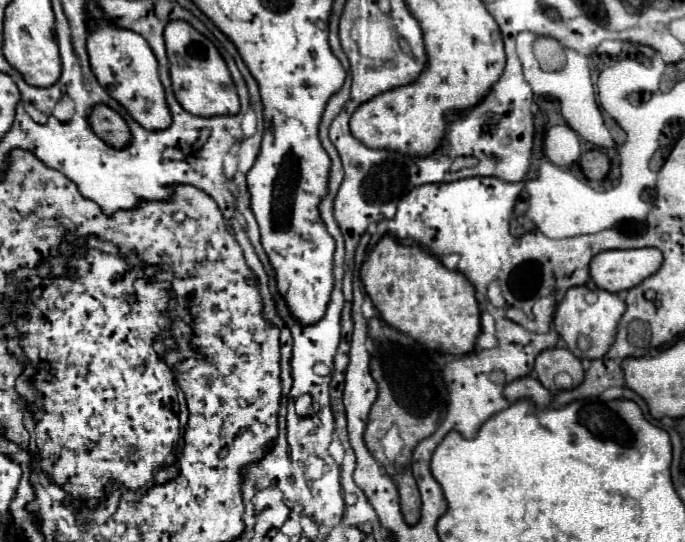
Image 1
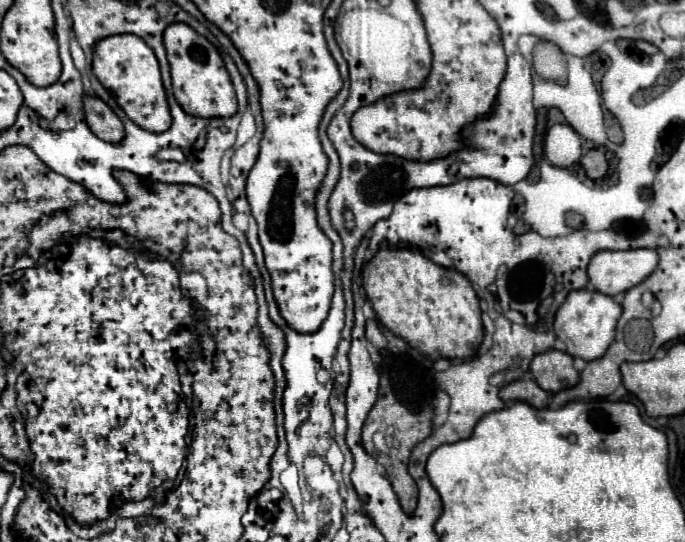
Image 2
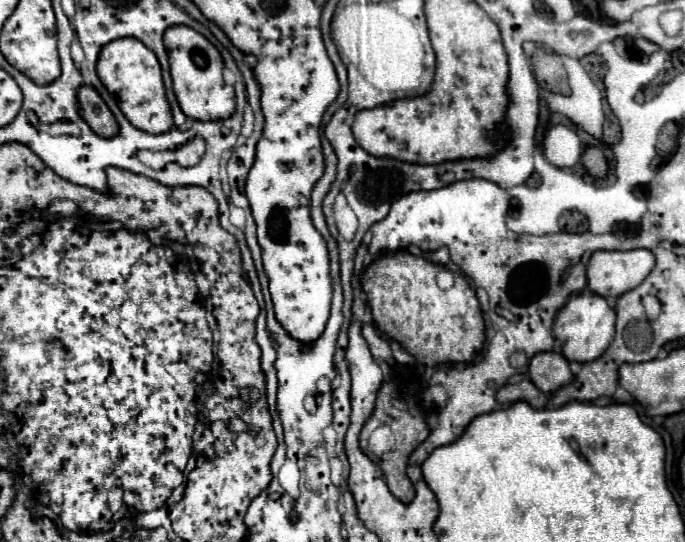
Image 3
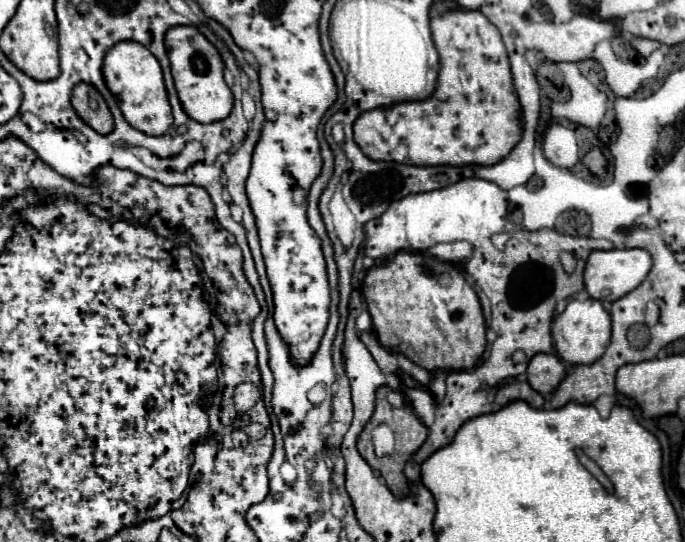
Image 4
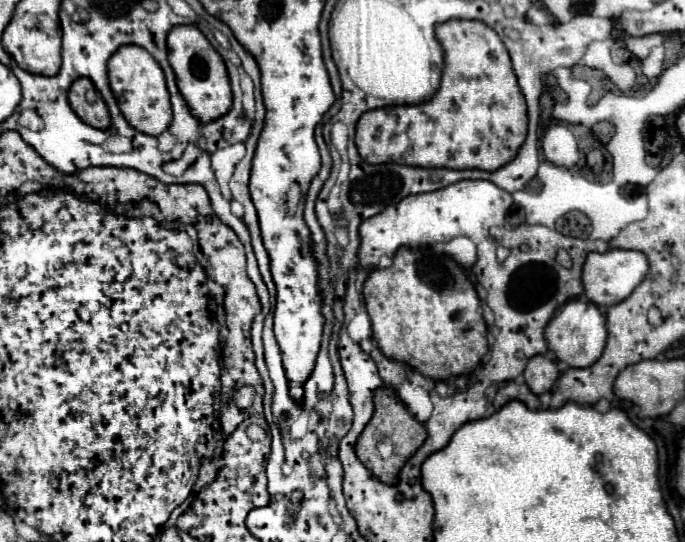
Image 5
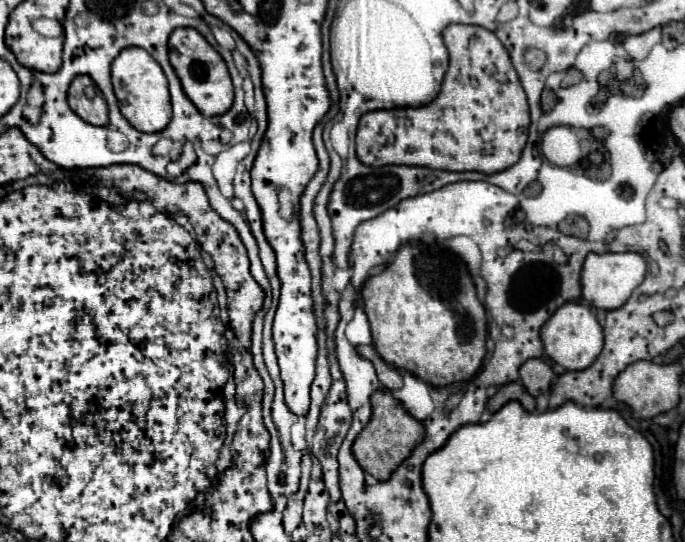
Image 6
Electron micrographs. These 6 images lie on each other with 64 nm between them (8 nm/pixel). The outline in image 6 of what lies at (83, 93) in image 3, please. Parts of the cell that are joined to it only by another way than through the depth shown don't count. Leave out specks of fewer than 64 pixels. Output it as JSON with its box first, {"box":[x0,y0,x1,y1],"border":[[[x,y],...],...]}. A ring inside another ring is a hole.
{"box":[68,76,108,126],"border":[[[76,76],[72,80],[68,90],[68,104],[84,122],[92,126],[108,124],[106,100],[90,76]]]}

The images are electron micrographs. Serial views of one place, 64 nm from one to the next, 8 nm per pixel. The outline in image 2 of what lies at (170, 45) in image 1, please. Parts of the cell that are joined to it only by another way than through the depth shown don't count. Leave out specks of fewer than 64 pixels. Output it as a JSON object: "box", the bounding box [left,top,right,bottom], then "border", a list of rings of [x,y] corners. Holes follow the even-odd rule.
{"box":[164,22,238,118],"border":[[[174,22],[164,30],[164,46],[168,52],[170,72],[172,72],[172,88],[178,104],[184,112],[200,118],[216,118],[216,116],[234,116],[238,110],[236,92],[226,72],[226,66],[218,54],[218,50],[198,32],[194,32],[184,22]]]}

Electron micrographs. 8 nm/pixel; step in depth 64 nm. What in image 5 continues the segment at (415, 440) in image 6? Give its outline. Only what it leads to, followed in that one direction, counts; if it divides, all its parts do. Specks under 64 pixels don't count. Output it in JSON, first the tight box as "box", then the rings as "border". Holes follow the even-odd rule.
{"box":[356,388,428,486],"border":[[[378,388],[378,390],[376,390],[376,394],[374,394],[374,408],[376,408],[376,410],[374,410],[372,420],[366,424],[366,428],[362,430],[362,434],[360,434],[358,442],[356,442],[356,454],[358,454],[358,458],[366,464],[366,468],[368,468],[376,478],[380,478],[380,480],[384,480],[386,484],[392,484],[392,486],[394,486],[400,468],[402,468],[402,466],[406,464],[406,460],[422,446],[422,442],[426,440],[428,434],[426,434],[424,424],[418,422],[418,420],[410,414],[410,410],[404,406],[404,402],[402,402],[400,398],[396,398],[396,396],[390,396],[388,388]],[[384,436],[390,436],[392,442],[394,442],[394,456],[392,456],[392,460],[382,460],[382,458],[378,458],[376,444],[378,444],[378,440],[384,438]]]}

